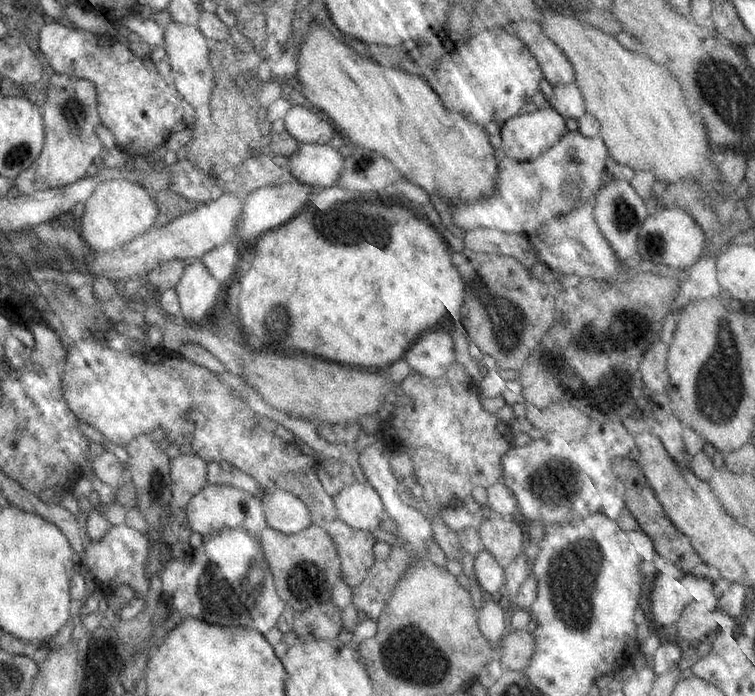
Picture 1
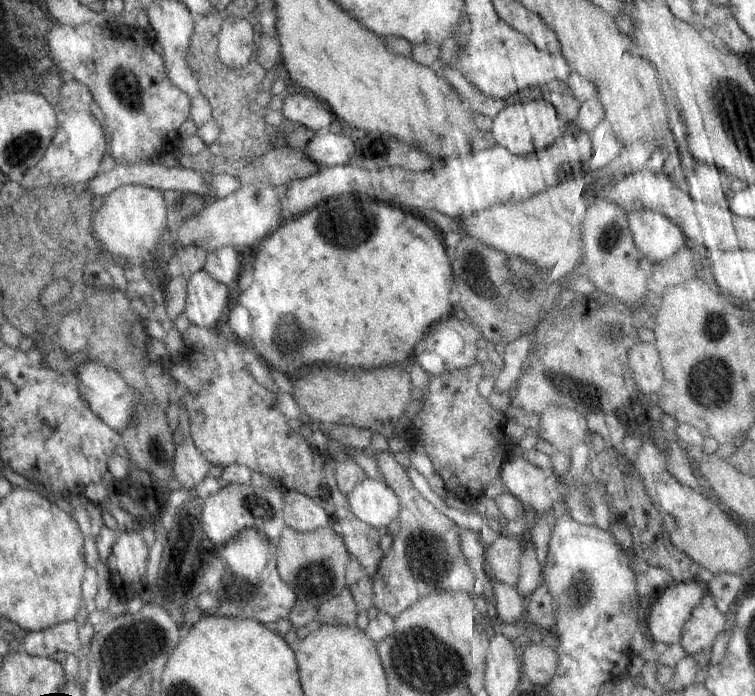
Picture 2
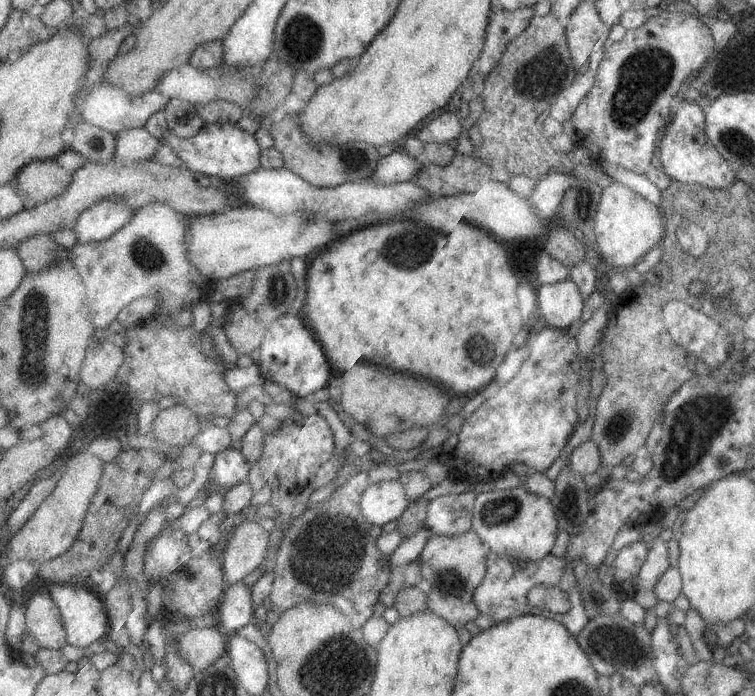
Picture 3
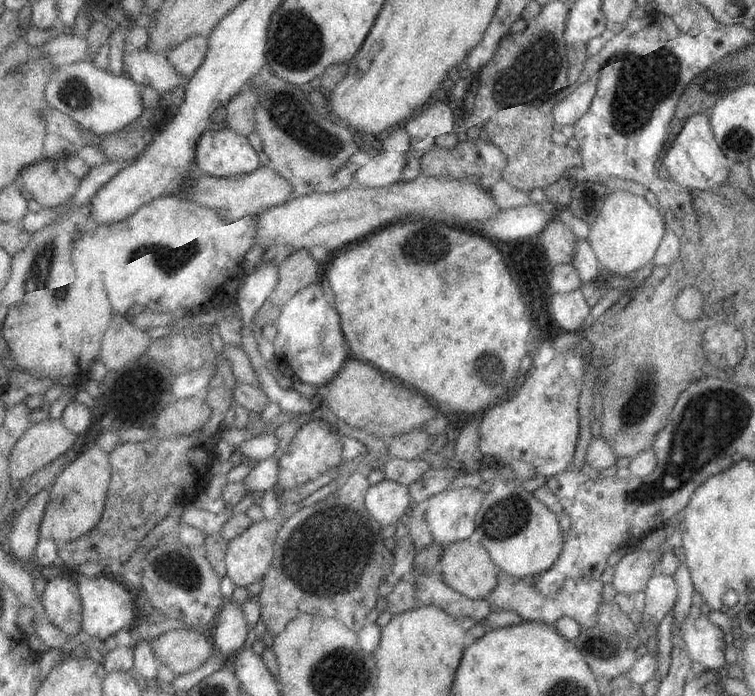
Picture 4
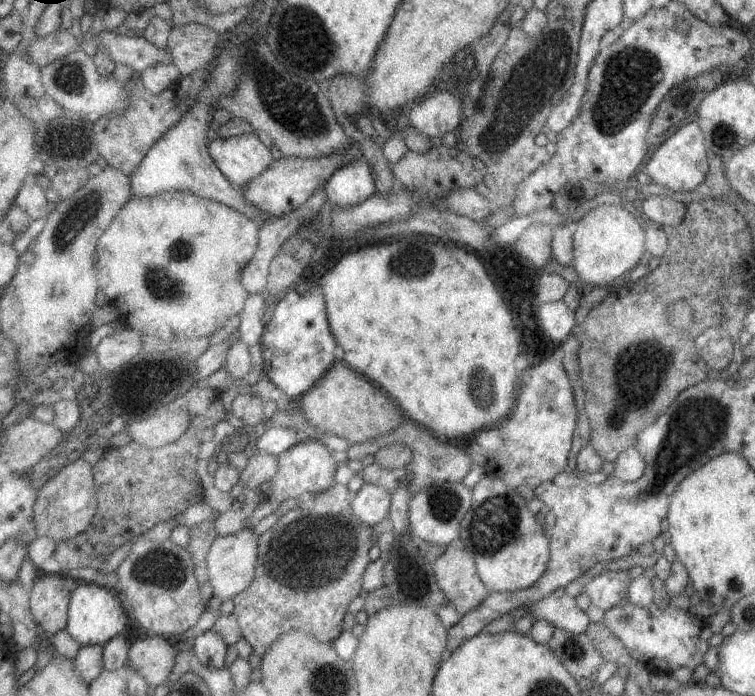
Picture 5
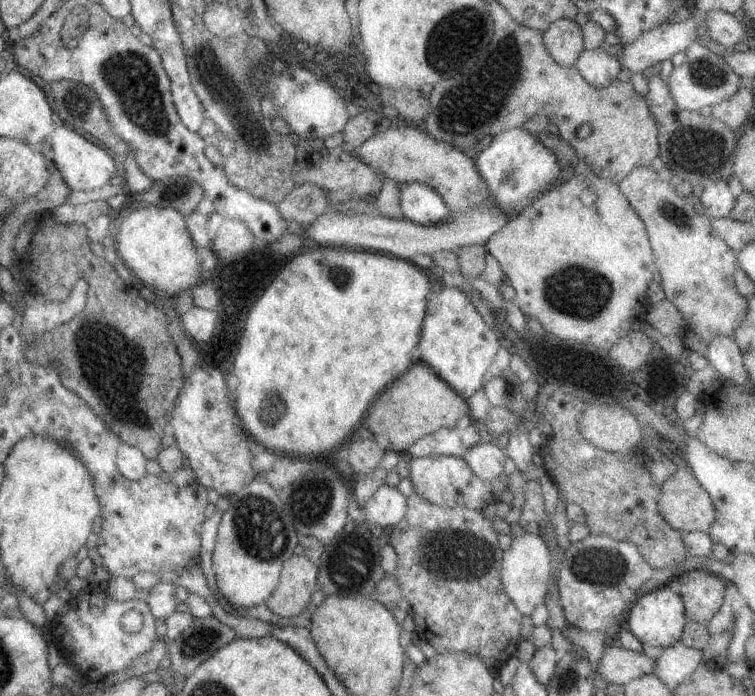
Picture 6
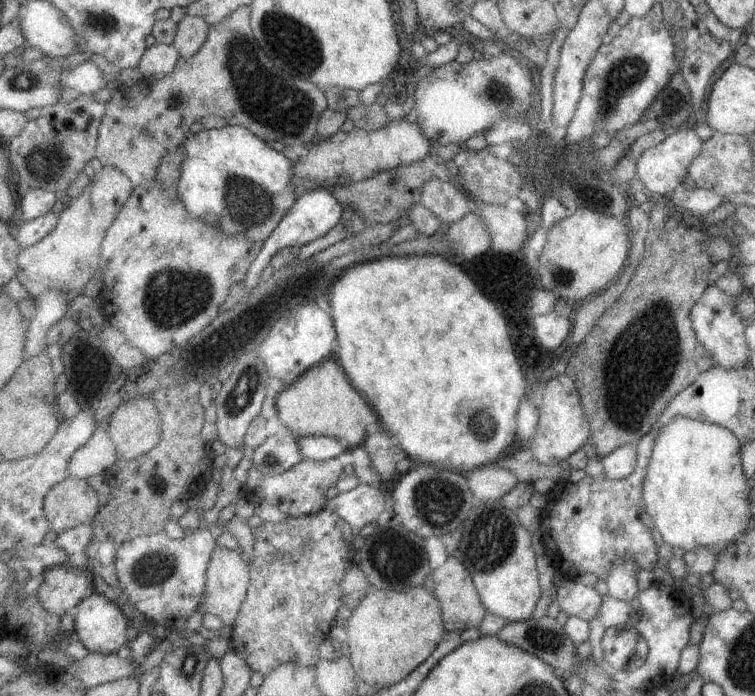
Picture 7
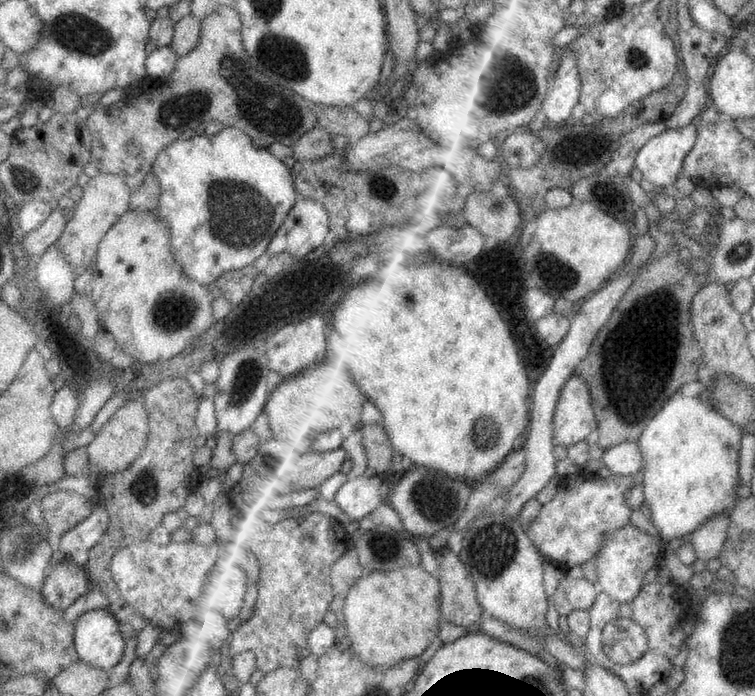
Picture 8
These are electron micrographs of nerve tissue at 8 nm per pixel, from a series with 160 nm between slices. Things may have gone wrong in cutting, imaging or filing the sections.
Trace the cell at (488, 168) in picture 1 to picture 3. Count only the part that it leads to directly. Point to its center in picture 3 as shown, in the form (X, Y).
(410, 70)

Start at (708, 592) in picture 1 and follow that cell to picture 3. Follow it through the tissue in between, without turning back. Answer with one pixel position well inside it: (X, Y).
(86, 617)

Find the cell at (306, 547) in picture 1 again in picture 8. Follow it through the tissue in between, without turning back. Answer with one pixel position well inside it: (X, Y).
(459, 605)

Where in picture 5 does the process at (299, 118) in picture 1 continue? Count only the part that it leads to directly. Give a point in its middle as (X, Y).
(437, 114)

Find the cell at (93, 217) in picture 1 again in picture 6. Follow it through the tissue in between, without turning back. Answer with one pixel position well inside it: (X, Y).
(152, 242)

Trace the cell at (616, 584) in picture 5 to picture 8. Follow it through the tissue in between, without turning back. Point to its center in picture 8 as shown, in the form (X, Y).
(572, 594)

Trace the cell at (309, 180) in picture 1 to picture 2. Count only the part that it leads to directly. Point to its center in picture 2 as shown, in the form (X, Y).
(327, 150)

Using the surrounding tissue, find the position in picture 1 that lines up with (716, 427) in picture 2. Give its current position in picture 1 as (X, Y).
(725, 425)

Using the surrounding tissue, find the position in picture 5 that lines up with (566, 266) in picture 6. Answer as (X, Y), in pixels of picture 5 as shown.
(188, 266)

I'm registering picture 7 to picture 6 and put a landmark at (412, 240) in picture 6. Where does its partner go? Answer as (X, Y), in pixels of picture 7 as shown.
(342, 240)

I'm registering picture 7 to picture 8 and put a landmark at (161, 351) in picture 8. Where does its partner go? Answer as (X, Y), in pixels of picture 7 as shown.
(165, 344)

